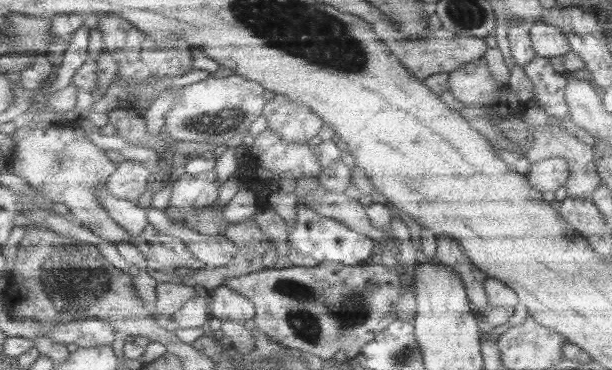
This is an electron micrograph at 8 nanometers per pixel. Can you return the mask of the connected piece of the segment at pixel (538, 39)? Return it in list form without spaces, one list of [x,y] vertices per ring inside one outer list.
[[[536,23],[534,27],[530,27],[530,35],[532,35],[532,45],[534,51],[540,57],[566,57],[572,51],[570,39],[568,35],[548,23]]]

